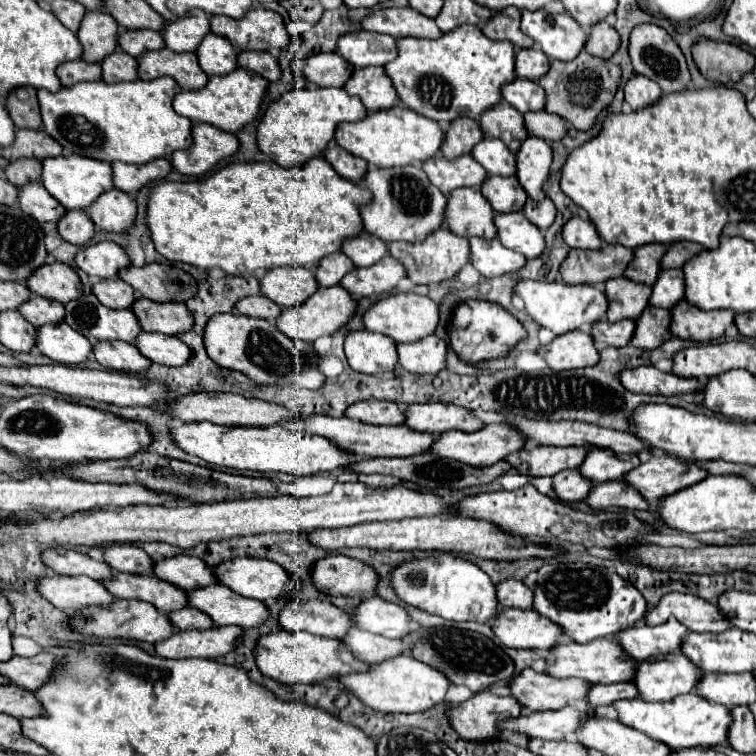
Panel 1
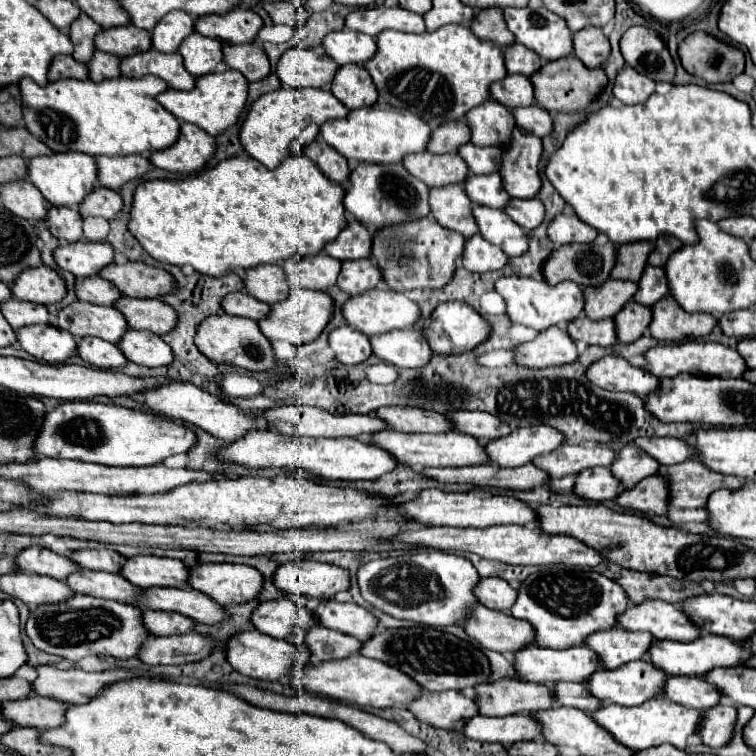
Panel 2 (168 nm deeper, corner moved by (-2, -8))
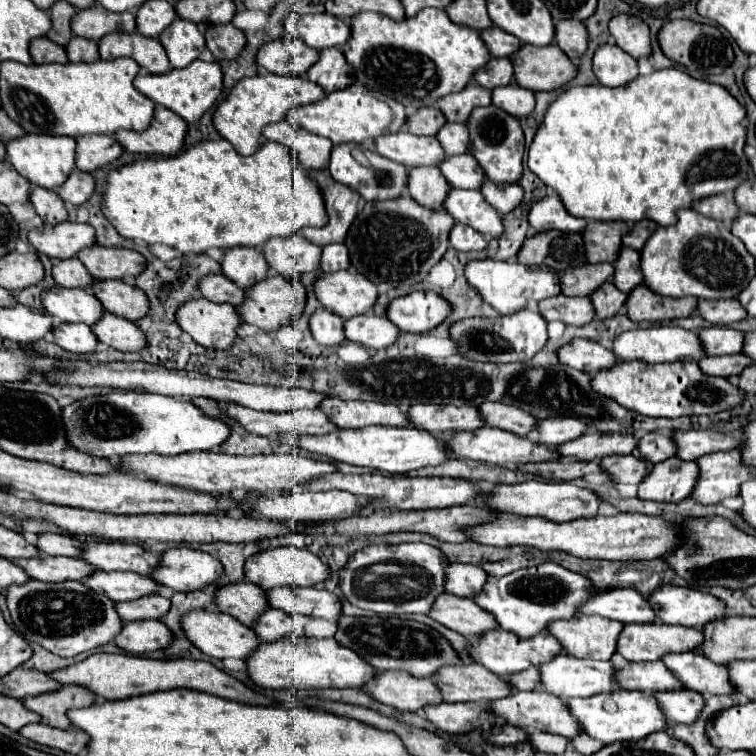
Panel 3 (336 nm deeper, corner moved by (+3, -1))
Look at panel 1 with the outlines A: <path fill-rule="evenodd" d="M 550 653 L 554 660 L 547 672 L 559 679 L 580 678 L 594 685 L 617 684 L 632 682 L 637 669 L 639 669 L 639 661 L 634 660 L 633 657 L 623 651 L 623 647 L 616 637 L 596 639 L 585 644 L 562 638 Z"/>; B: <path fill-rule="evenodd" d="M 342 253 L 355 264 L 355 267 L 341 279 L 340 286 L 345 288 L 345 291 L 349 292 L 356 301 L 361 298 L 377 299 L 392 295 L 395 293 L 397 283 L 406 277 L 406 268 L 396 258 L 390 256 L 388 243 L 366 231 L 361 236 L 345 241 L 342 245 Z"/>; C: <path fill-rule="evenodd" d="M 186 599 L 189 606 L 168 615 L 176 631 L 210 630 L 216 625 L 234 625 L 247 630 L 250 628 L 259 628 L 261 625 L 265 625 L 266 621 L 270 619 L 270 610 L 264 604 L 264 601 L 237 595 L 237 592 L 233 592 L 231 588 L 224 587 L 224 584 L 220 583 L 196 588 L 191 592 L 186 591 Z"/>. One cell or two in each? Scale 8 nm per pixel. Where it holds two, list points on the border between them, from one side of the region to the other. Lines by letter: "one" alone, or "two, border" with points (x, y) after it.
A: one
B: two, border (389, 254), (367, 267), (355, 267)
C: two, border (188, 606), (202, 610), (216, 624)

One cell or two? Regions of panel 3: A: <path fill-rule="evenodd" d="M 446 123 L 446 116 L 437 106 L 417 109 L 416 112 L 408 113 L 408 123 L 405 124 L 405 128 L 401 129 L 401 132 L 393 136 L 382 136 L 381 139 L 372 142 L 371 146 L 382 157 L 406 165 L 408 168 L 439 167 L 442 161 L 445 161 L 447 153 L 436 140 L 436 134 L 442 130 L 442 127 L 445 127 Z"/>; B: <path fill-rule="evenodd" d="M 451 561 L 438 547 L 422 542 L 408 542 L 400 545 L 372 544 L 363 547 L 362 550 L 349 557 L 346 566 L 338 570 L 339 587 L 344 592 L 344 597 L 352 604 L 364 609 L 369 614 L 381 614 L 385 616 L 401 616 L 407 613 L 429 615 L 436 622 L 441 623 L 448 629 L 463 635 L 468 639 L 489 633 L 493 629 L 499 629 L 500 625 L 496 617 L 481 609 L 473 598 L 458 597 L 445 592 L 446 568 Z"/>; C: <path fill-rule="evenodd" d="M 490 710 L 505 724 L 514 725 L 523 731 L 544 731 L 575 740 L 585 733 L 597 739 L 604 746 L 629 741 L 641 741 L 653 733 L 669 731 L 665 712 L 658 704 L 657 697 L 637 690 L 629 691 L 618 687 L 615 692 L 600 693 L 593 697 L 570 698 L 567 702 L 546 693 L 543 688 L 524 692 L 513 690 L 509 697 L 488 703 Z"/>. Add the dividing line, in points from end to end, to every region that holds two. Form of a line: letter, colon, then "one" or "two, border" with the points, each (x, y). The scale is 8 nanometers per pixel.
A: two, border (404, 128), (414, 134), (435, 136)
B: two, border (445, 592), (433, 602), (429, 614)
C: two, border (567, 702), (569, 711), (581, 726), (583, 732)

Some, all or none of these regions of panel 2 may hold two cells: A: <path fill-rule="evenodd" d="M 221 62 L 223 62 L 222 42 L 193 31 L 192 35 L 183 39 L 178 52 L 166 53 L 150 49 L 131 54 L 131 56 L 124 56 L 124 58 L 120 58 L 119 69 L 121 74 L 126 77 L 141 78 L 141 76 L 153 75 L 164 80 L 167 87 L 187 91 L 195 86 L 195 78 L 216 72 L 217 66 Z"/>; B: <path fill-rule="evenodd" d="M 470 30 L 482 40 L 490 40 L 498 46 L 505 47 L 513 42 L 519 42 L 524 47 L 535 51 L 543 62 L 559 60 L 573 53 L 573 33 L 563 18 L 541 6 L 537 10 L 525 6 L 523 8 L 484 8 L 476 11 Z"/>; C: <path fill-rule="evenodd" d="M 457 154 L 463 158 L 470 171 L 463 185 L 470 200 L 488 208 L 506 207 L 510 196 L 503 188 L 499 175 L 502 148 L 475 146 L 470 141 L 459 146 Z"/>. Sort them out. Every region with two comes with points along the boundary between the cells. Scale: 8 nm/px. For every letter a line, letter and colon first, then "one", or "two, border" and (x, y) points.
A: two, border (178, 52), (182, 58), (184, 68), (194, 78)
B: two, border (502, 9), (506, 28), (516, 40)
C: two, border (470, 173), (486, 174), (491, 171), (498, 173)

